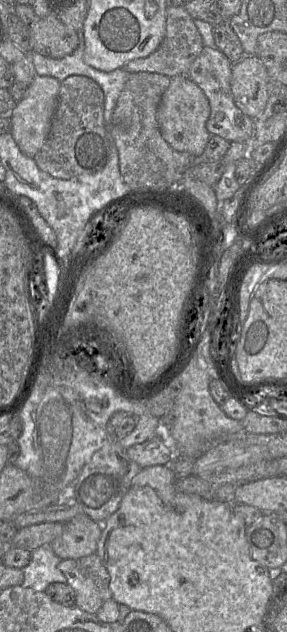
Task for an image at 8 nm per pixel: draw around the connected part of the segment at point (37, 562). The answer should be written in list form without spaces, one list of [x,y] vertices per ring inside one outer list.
[[[43,544],[31,551],[31,560],[22,571],[24,580],[23,588],[31,588],[36,592],[45,592],[51,583],[67,583],[66,577],[58,569],[60,559],[53,551],[50,544]]]

